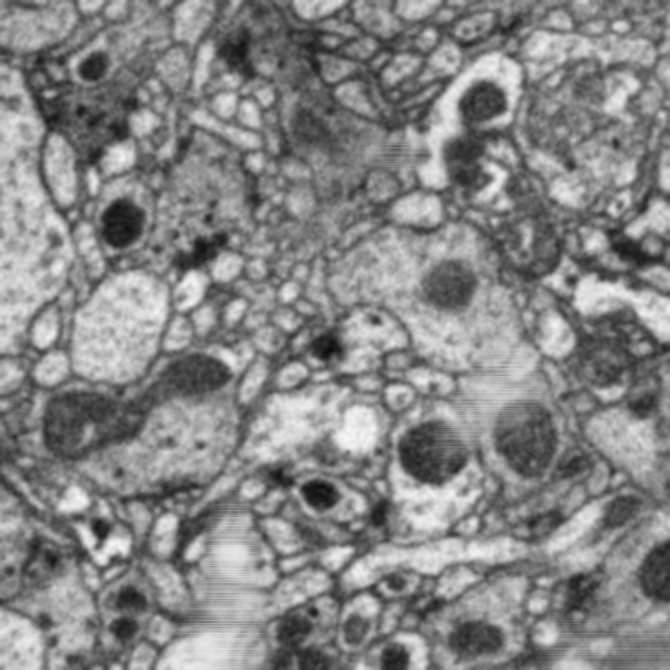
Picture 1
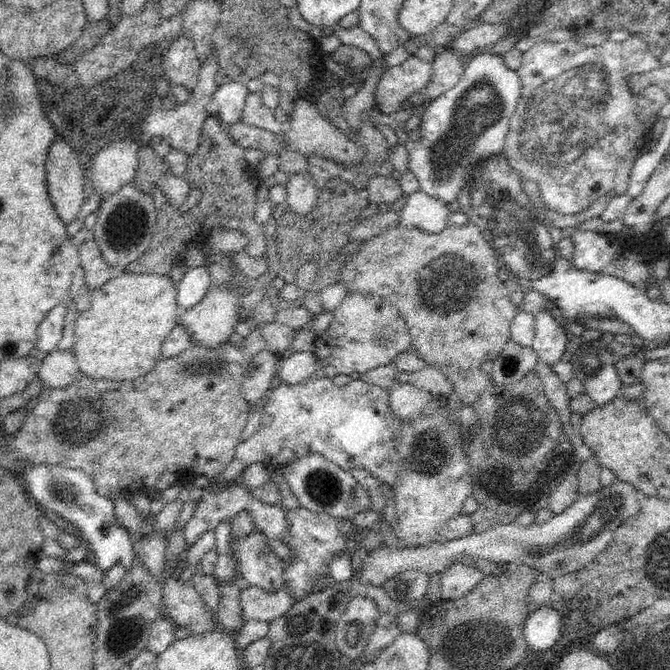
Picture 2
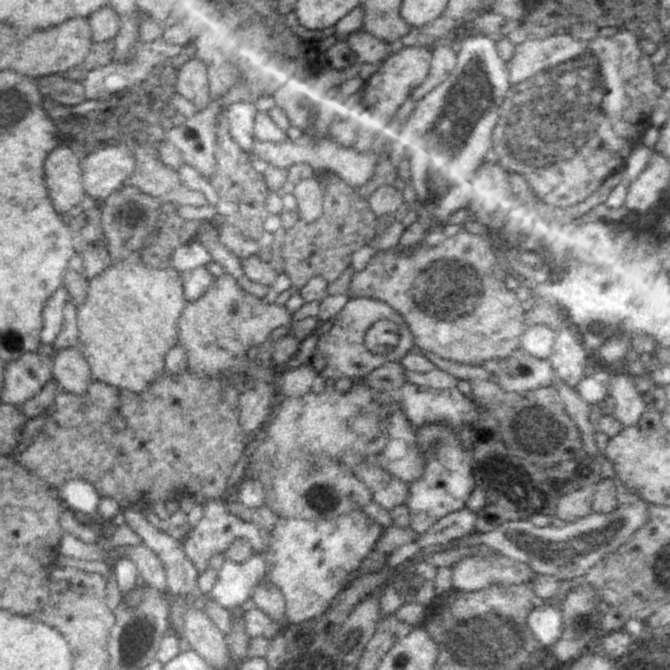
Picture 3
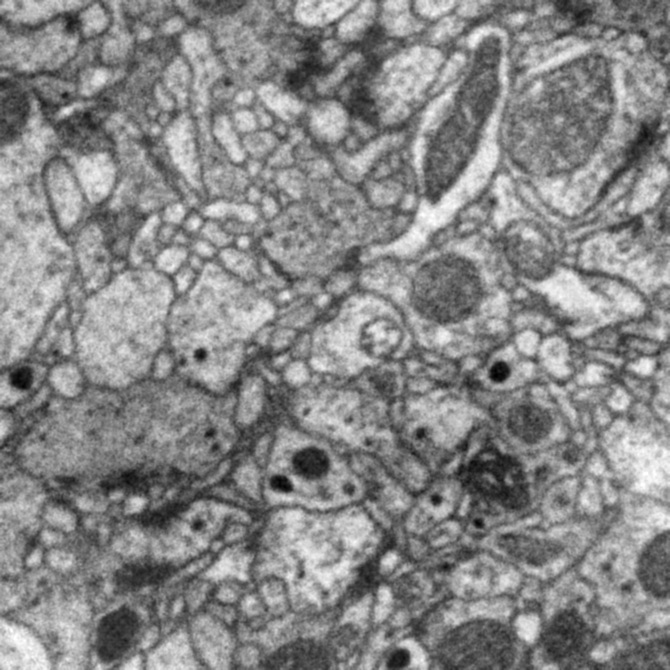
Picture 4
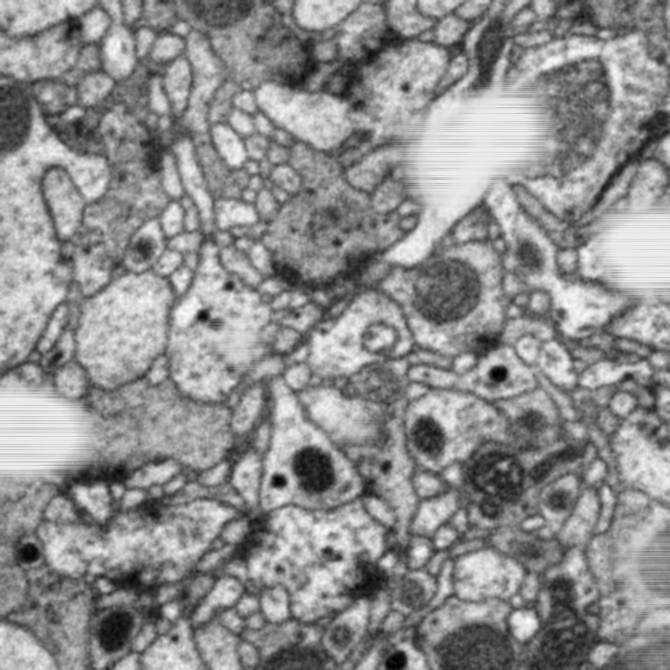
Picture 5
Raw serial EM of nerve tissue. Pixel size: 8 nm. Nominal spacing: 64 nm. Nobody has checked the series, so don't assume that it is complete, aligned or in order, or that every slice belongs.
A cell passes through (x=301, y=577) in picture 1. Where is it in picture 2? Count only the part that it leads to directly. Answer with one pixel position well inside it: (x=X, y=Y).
(x=257, y=604)

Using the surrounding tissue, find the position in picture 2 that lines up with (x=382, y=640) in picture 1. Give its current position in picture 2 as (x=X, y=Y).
(x=381, y=641)

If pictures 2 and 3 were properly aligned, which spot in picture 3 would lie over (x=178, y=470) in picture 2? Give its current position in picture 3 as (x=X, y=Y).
(x=181, y=491)

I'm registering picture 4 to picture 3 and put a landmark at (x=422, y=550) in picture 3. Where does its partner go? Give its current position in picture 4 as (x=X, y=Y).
(x=417, y=555)

